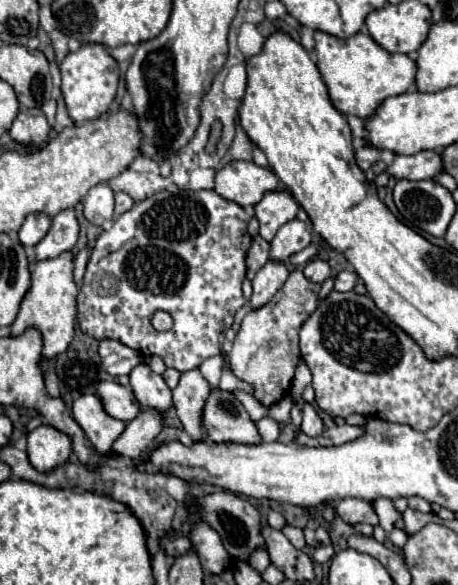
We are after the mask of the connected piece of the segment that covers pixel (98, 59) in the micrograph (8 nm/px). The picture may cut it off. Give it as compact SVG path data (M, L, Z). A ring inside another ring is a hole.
M82 44L78 52L70 52L60 64L62 72L62 96L66 100L66 108L72 120L84 122L94 120L108 112L114 102L118 88L118 62L108 54L102 44Z

